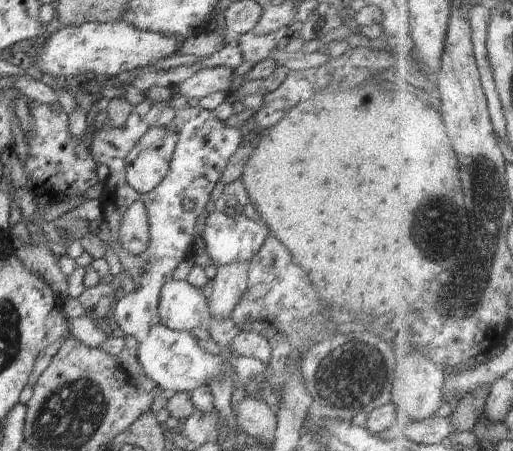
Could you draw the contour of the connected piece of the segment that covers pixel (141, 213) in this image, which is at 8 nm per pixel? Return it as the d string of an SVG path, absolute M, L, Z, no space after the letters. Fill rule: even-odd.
M134 202L122 216L119 232L119 242L131 254L142 255L149 246L149 217L145 205Z

